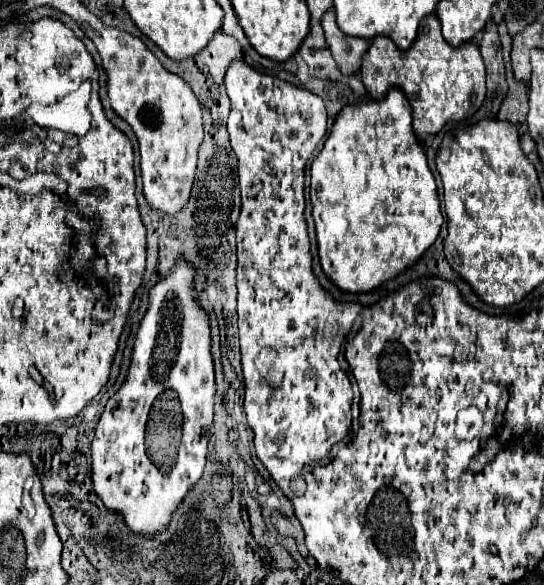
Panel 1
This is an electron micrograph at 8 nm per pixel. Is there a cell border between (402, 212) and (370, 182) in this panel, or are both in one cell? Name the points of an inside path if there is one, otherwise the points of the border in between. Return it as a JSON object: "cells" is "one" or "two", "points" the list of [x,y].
{"cells":"one","points":[[403,210]]}

